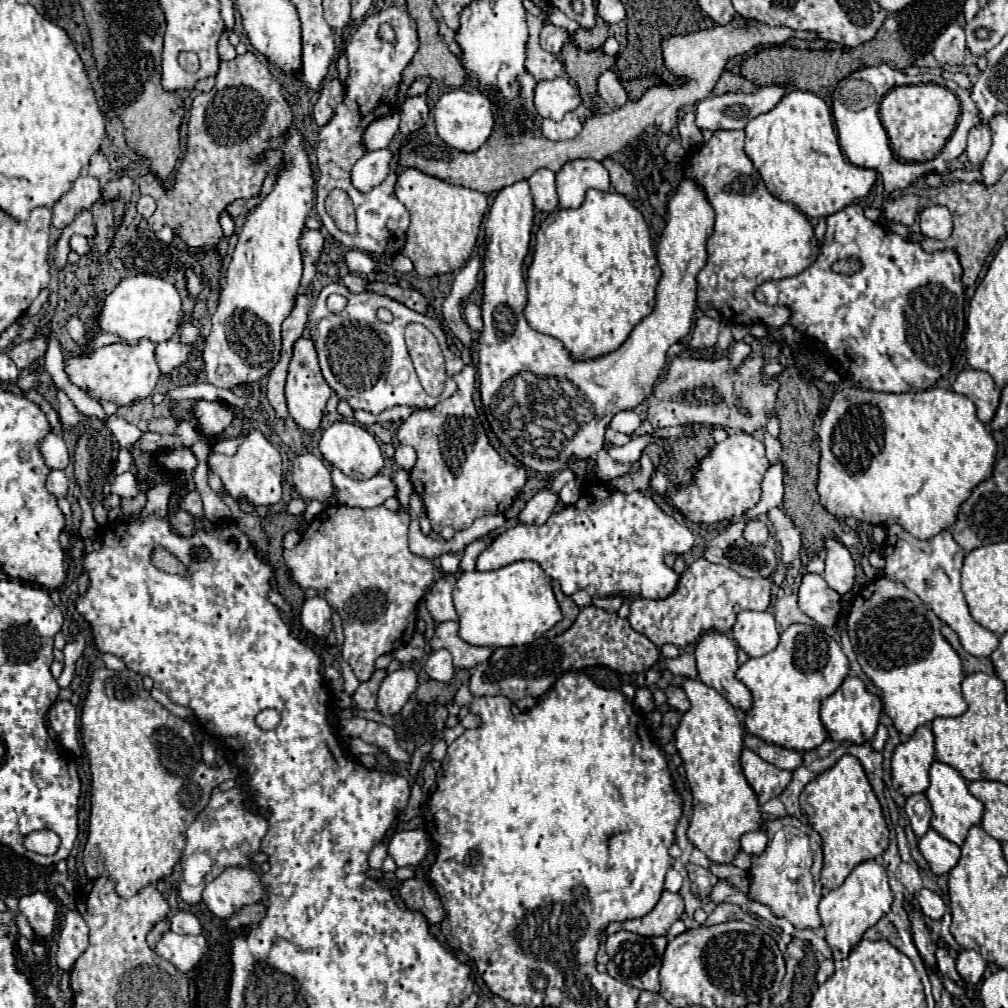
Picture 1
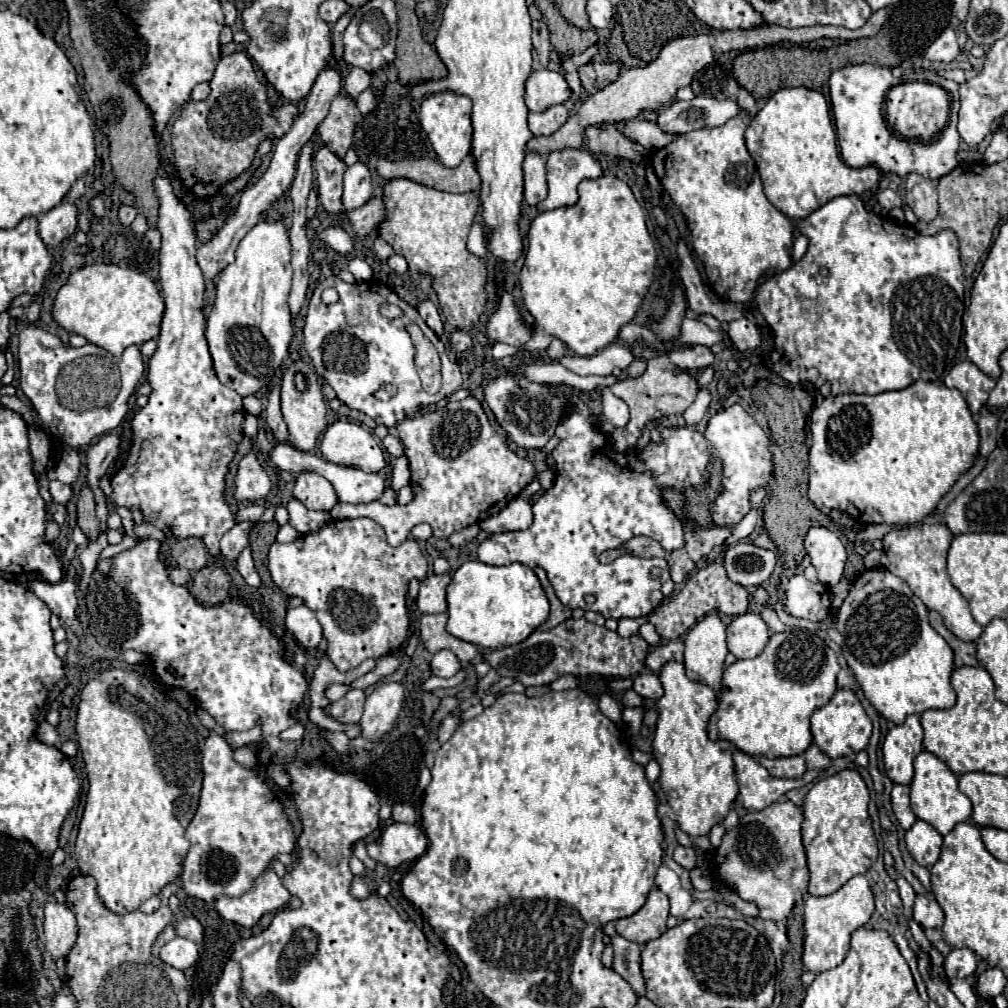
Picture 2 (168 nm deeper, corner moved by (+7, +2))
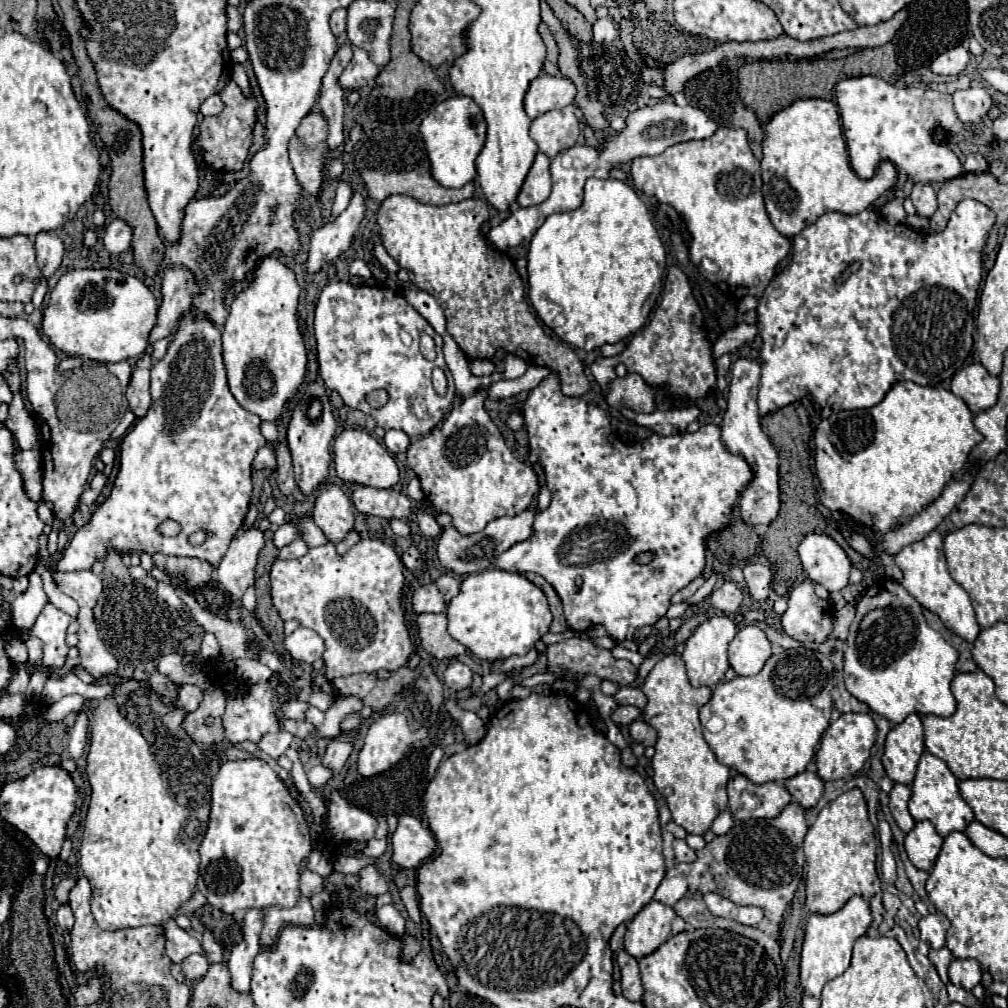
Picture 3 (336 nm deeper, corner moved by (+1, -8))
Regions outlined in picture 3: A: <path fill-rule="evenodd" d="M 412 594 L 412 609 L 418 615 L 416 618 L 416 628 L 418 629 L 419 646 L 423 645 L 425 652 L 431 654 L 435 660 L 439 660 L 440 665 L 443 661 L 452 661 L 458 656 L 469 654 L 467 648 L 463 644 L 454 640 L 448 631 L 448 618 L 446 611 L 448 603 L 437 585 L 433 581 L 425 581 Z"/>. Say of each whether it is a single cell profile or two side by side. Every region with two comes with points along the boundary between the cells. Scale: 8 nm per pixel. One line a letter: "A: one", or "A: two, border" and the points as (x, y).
A: two, border (445, 613), (431, 613), (417, 614)

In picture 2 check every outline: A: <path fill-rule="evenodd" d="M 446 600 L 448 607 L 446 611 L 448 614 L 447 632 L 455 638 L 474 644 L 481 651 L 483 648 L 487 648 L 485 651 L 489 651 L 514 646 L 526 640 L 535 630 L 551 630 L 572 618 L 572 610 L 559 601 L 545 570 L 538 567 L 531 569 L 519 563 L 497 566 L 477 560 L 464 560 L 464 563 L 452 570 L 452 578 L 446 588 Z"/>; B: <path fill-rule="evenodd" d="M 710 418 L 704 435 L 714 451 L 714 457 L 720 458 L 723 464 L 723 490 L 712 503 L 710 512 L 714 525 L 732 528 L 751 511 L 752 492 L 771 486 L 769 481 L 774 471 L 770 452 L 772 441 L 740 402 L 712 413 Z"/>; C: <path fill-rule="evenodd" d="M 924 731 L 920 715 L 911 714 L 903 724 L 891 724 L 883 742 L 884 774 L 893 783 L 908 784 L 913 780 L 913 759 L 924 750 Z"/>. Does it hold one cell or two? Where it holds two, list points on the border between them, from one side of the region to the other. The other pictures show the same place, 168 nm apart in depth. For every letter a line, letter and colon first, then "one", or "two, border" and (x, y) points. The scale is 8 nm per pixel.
A: two, border (533, 569), (532, 571), (546, 595), (549, 605), (548, 615), (540, 624), (540, 628)
B: one
C: one

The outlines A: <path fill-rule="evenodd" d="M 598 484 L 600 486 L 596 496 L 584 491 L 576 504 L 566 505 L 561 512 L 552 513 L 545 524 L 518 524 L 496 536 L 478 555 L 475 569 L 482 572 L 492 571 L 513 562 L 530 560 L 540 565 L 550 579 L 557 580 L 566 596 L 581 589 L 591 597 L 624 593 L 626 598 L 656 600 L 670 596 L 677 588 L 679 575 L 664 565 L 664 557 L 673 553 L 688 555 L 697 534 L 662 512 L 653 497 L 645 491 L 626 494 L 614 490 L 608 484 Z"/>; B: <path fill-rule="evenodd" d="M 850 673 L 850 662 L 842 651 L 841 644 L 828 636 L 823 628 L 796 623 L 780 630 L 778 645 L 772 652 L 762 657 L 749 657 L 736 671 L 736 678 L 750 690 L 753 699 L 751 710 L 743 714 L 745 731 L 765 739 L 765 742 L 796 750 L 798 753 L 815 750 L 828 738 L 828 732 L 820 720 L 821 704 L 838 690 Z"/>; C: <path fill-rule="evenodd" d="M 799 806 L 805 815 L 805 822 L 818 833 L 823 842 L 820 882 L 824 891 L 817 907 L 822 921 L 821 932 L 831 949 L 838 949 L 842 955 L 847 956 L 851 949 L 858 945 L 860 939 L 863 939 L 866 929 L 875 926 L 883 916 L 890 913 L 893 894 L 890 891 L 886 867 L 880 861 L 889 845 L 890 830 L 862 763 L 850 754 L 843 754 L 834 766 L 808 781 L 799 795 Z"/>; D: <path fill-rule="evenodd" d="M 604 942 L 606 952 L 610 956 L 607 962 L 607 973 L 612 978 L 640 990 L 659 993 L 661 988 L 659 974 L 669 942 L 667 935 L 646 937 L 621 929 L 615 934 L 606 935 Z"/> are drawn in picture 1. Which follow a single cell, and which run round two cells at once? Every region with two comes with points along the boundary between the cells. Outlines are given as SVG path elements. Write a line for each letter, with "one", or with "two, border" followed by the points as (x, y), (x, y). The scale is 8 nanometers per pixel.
A: one
B: one
C: two, border (879, 859), (873, 858), (860, 861), (840, 885), (824, 890)
D: one

